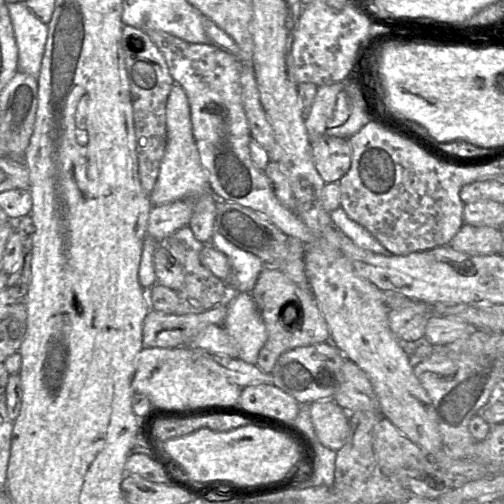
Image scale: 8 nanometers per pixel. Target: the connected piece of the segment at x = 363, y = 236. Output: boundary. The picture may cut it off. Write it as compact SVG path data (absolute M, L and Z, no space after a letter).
M342 207L330 212L330 217L332 223L357 246L377 254L392 254L366 228L352 220Z

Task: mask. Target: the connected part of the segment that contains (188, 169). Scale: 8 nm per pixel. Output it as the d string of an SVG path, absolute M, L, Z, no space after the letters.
M174 83L166 103L167 144L160 164L160 172L150 193L153 206L163 205L183 198L195 198L194 211L189 226L195 238L209 244L215 231L217 198L210 190L208 176L201 164L194 139L190 106L185 90Z

